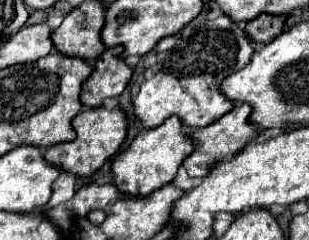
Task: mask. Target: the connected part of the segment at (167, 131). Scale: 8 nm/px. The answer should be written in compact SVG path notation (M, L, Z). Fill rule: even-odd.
M168 117L160 127L136 135L134 141L128 145L128 149L124 149L122 153L118 153L118 157L114 157L112 161L114 185L118 187L118 191L126 195L134 195L134 197L150 195L152 191L172 183L178 167L182 165L182 161L190 151L194 151L194 145L184 133L184 125L180 123L178 117Z

